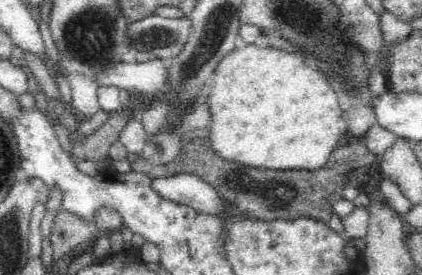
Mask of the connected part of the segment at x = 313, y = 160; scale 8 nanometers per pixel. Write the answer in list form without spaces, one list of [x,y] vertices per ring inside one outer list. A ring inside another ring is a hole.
[[[249,44],[225,54],[205,88],[210,116],[211,148],[224,160],[242,162],[266,170],[318,170],[324,168],[330,153],[347,141],[344,136],[342,100],[320,74],[304,64],[302,56],[276,48]]]

